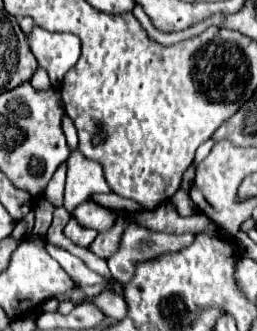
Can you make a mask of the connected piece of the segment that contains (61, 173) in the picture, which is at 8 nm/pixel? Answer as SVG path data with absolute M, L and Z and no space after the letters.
M62 164L56 172L54 172L54 176L52 176L52 180L48 182L48 186L46 186L46 200L50 200L54 206L62 206L62 196L64 196L64 176L66 176L66 166Z

